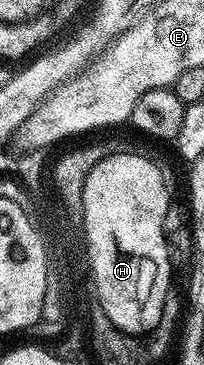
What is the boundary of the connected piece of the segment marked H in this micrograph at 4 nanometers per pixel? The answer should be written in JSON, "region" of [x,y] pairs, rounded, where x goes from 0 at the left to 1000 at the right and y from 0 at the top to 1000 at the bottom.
{"region":[[[544,414],[520,433],[490,436],[461,463],[426,485],[407,507],[407,605],[402,625],[422,649],[417,677],[446,682],[456,701],[431,712],[441,748],[461,756],[461,792],[475,822],[500,827],[505,847],[529,863],[529,874],[564,888],[603,912],[642,918],[721,918],[784,885],[784,863],[804,852],[804,819],[843,800],[833,781],[833,682],[814,674],[814,581],[833,573],[833,529],[814,521],[814,485],[794,477],[794,463],[735,430],[711,430],[696,419],[578,419]]]}

